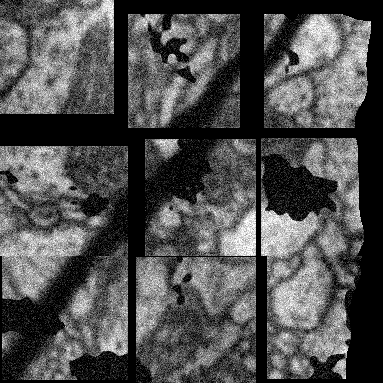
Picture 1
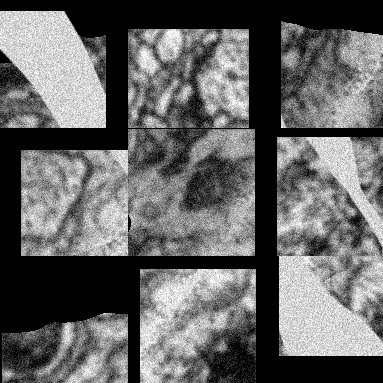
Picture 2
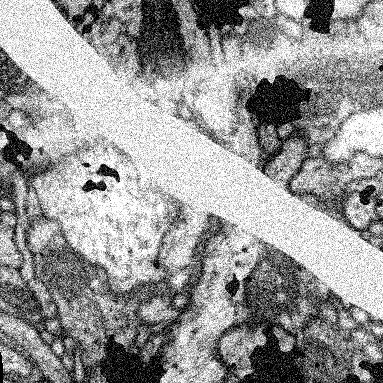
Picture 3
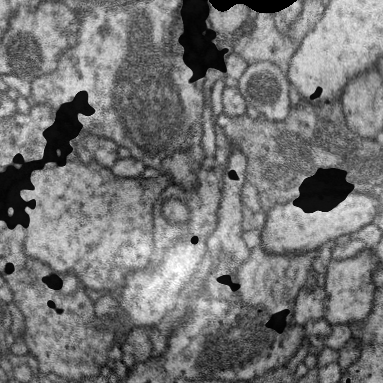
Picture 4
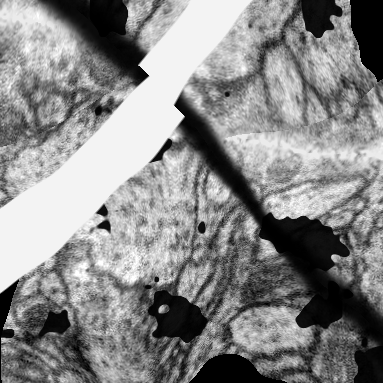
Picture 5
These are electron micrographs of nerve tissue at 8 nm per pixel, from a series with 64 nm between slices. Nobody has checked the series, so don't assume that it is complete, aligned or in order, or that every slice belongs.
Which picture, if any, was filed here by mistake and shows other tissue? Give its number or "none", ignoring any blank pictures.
2

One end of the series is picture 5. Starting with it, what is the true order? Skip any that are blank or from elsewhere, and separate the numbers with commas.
5, 4, 1, 3

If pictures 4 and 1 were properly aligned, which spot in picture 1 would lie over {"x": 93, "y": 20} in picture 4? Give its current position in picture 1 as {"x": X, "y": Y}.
{"x": 46, "y": 44}

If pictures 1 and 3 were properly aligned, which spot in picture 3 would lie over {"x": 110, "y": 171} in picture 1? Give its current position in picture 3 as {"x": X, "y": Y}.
{"x": 164, "y": 52}

